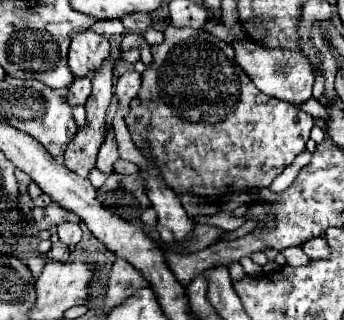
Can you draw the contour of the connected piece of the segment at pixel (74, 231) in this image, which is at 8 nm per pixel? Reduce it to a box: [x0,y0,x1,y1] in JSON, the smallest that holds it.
[57,223,81,245]

